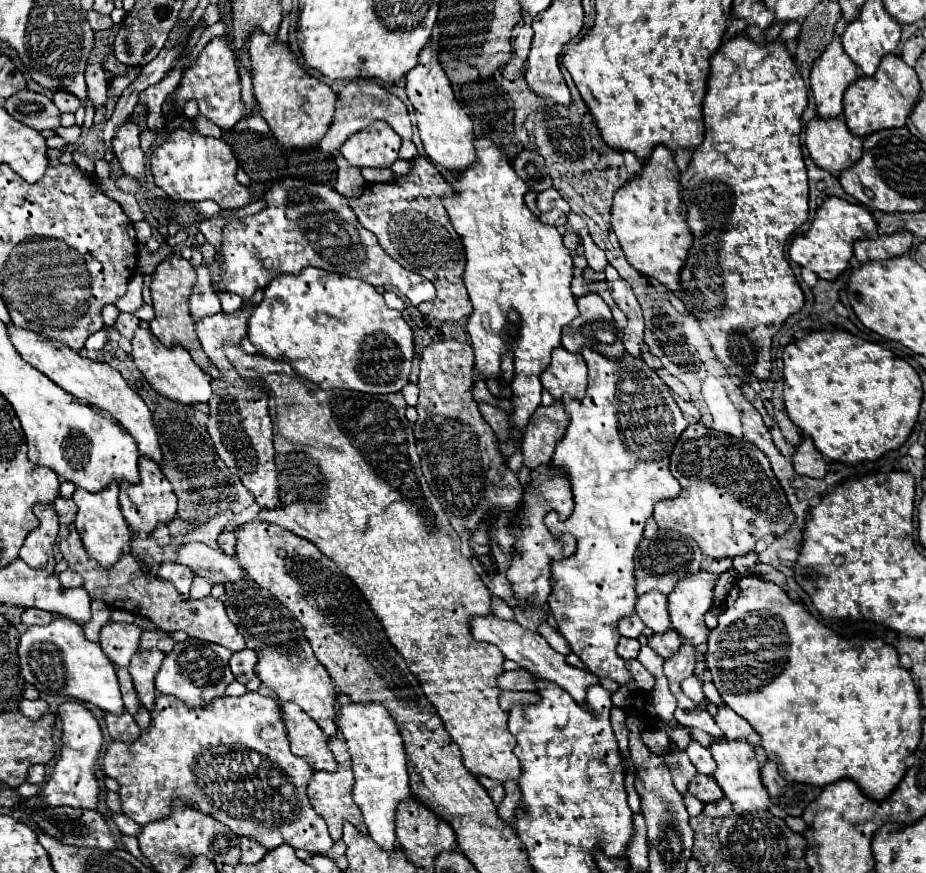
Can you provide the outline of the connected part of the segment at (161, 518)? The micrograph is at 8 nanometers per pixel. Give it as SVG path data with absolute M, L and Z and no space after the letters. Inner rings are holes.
M142 456L138 460L138 472L140 472L138 484L130 484L128 480L120 482L120 508L122 508L122 514L124 514L132 532L150 534L156 530L156 526L160 522L168 524L174 518L178 500L176 500L176 494L172 492L170 482L166 480L166 476L162 474L162 470L156 462L150 462L150 458Z

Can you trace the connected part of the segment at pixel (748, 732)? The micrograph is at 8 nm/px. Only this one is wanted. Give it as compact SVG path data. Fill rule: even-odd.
M724 706L724 708L718 708L718 714L714 716L714 720L722 728L724 738L728 738L728 740L744 738L746 742L750 742L752 746L756 746L758 760L766 762L766 754L760 750L760 736L756 734L756 730L752 730L752 726L744 718L740 718L734 710L730 710L728 706Z

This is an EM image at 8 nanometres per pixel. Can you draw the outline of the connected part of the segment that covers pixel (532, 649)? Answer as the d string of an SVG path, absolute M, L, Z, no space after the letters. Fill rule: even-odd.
M476 616L472 618L472 622L468 622L472 628L472 636L474 640L482 640L482 642L490 642L494 646L500 648L500 652L508 658L514 660L520 668L532 672L538 678L556 682L560 688L564 688L576 702L584 704L584 696L586 696L586 688L596 684L598 678L594 674L588 674L584 670L578 670L570 664L566 664L566 656L558 654L538 632L530 632L526 628L522 628L516 620L502 620L498 616Z

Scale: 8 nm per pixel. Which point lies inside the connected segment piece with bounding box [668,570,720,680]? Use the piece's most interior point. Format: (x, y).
(691, 598)

